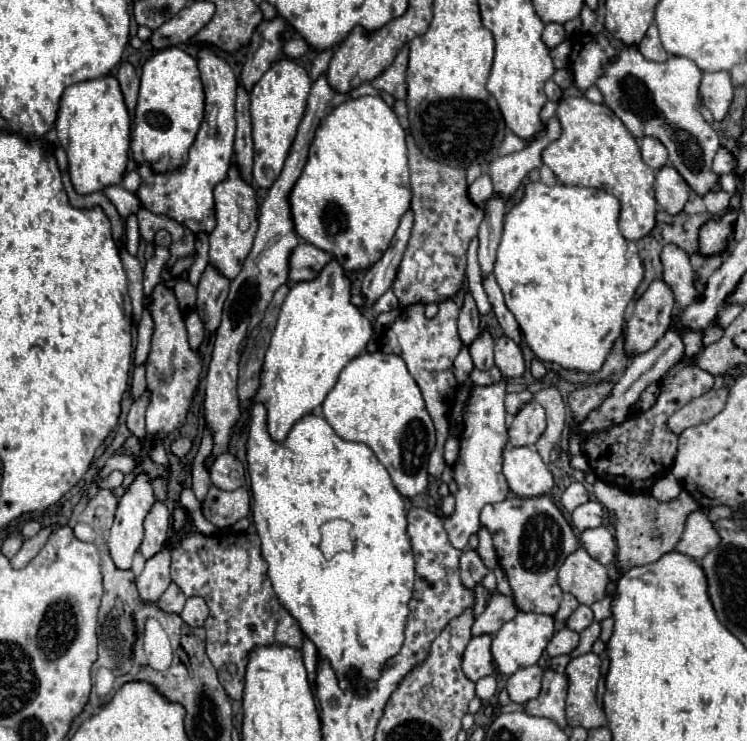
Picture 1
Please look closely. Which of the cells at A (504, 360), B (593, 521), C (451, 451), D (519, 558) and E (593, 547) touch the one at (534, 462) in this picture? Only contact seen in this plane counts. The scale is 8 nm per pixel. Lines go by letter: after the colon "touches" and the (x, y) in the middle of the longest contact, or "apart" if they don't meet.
A: apart
B: apart
C: apart
D: touches (528, 497)
E: apart

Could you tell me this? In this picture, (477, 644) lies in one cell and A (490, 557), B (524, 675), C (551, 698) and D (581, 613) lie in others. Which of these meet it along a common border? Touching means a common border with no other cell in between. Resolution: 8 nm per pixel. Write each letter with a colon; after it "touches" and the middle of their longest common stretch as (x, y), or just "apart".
A: apart
B: apart
C: apart
D: apart

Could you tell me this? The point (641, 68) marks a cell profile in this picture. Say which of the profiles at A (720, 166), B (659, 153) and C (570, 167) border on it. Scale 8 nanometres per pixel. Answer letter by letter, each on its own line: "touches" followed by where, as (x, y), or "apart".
A: touches (712, 162)
B: touches (660, 143)
C: touches (620, 121)

